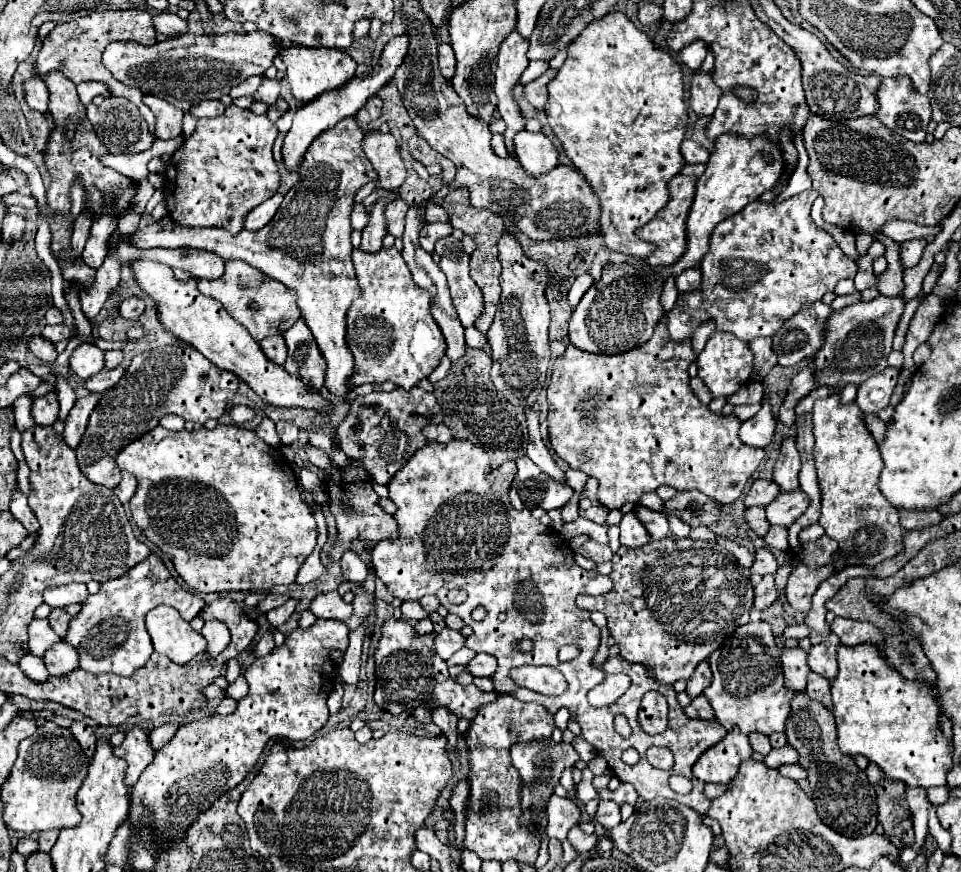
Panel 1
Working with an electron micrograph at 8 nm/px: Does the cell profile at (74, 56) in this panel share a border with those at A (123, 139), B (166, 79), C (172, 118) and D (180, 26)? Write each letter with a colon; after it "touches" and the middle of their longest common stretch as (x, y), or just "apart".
A: touches (139, 111)
B: touches (109, 70)
C: touches (153, 115)
D: touches (153, 25)

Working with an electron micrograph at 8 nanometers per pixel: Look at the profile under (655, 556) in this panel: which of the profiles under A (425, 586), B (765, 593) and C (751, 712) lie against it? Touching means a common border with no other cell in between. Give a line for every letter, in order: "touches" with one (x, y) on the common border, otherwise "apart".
A: touches (654, 675)
B: touches (753, 595)
C: touches (726, 639)

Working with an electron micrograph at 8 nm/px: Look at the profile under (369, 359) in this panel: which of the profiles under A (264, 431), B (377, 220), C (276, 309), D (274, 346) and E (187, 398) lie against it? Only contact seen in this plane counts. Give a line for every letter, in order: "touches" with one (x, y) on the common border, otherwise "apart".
A: apart
B: touches (369, 254)
C: apart
D: apart
E: apart

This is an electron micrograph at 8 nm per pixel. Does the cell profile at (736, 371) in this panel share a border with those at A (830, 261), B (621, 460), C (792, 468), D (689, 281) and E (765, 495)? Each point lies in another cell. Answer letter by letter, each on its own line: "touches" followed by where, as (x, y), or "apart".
A: touches (732, 333)
B: touches (714, 411)
C: apart
D: apart
E: apart

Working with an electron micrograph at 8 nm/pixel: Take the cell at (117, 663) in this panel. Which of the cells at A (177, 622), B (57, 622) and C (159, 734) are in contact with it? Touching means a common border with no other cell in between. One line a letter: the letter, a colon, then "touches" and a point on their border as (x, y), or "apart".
A: touches (150, 611)
B: touches (67, 628)
C: apart

